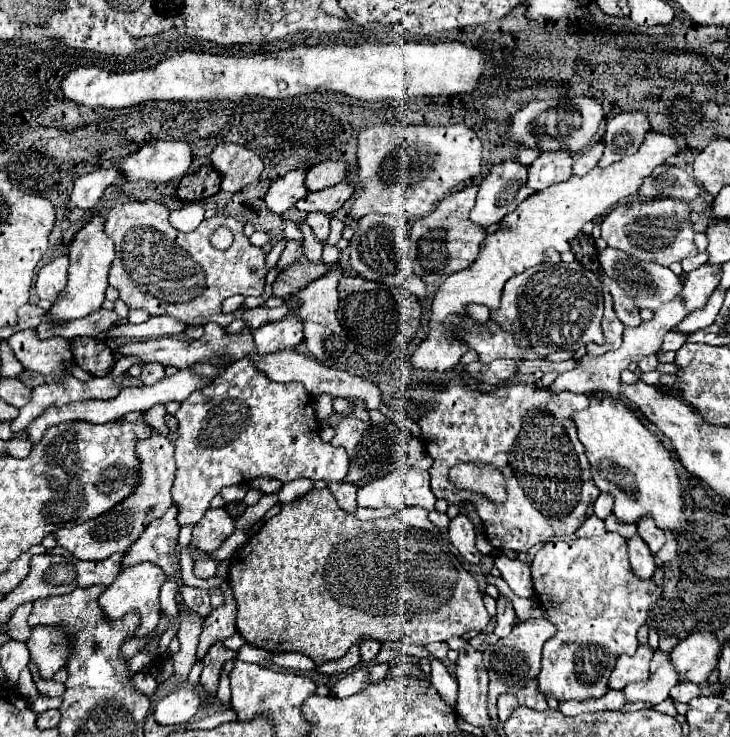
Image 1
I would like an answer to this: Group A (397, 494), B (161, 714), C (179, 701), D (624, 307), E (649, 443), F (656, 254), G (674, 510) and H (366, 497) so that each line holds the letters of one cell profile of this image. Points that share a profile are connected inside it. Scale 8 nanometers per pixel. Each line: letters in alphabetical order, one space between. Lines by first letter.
A H
B C
D
E G
F

